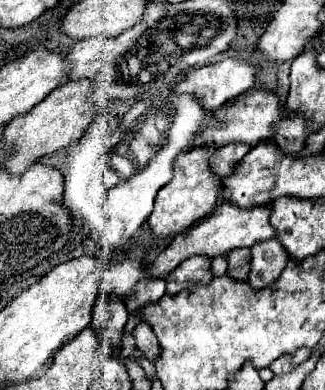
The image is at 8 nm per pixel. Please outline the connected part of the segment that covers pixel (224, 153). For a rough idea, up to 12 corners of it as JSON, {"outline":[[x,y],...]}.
{"outline":[[227,144],[213,156],[213,172],[231,176],[249,144]]}

